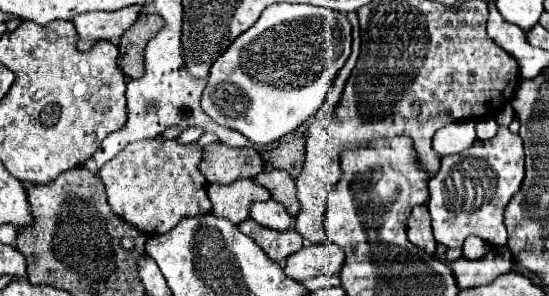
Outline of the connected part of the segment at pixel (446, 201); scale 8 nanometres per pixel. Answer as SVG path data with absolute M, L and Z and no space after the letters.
M501 127L501 131L489 141L477 141L459 155L443 157L439 173L429 181L431 199L427 205L433 219L433 235L437 243L445 245L437 247L437 255L443 255L447 247L461 247L469 235L477 235L493 247L507 245L503 211L519 191L523 177L523 143L521 137L511 133L507 127Z

